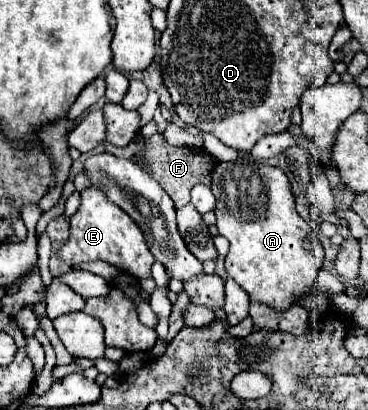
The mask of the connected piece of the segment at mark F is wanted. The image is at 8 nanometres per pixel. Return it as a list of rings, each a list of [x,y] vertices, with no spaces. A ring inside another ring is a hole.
[[[154,134],[152,138],[146,138],[146,142],[130,142],[124,148],[116,148],[112,144],[104,144],[104,148],[120,158],[130,160],[144,160],[150,168],[150,176],[160,182],[160,186],[166,190],[166,194],[172,198],[176,208],[182,208],[190,202],[190,190],[196,184],[212,184],[212,170],[216,168],[216,160],[212,154],[204,152],[204,148],[188,148],[188,146],[172,146],[164,140],[162,134]]]

